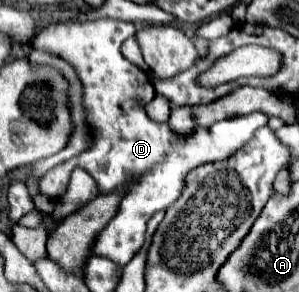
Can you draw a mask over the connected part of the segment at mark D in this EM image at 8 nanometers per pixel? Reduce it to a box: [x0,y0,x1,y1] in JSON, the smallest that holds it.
[32,19,268,267]

